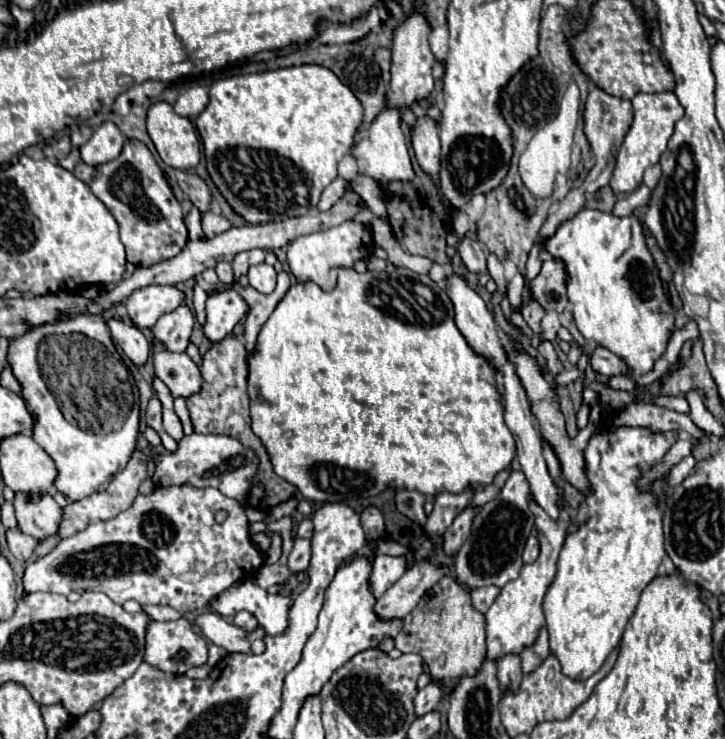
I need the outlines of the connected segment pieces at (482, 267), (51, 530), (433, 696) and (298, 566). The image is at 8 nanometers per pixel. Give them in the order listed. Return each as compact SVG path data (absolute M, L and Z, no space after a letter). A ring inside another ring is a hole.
M460 237L458 253L460 253L464 265L470 271L474 271L474 273L484 273L486 271L486 253L484 253L480 241L468 239L468 237Z
M22 491L14 493L14 509L20 531L32 535L38 541L44 541L56 535L58 525L62 521L62 509L50 495L34 497Z
M430 681L424 689L418 691L416 699L414 699L414 707L416 707L416 715L424 715L424 713L430 713L438 707L438 703L446 697L446 691L444 687L438 683L438 681Z
M296 537L294 549L288 557L288 569L290 571L306 571L310 563L310 541Z

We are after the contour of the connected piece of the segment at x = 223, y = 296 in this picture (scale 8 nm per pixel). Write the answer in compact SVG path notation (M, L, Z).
M210 289L206 299L204 333L212 343L224 339L234 325L246 315L248 305L232 289Z

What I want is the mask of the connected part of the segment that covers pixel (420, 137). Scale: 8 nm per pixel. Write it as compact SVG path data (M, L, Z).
M430 117L418 119L416 127L412 129L412 147L416 153L416 161L430 175L436 187L440 187L438 169L440 169L440 139L438 139L438 125Z

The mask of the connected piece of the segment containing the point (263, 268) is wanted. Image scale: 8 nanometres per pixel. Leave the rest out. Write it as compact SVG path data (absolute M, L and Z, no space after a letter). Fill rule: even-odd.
M260 263L248 269L248 281L260 293L272 293L276 287L276 271L268 263Z

